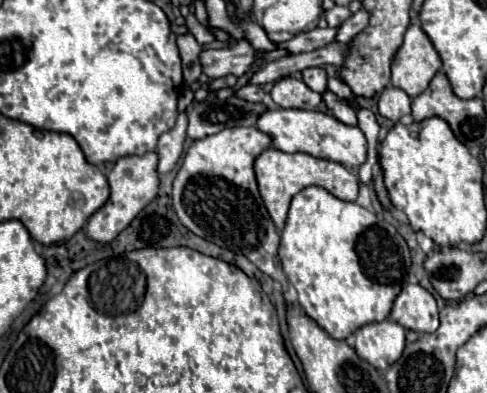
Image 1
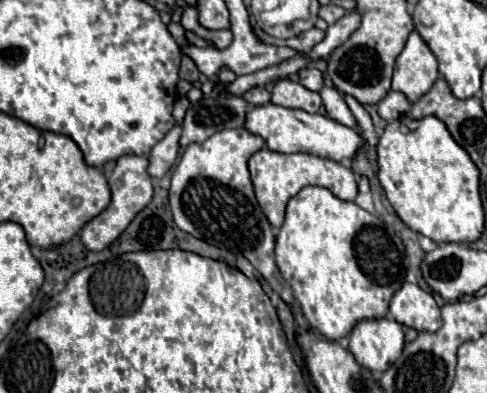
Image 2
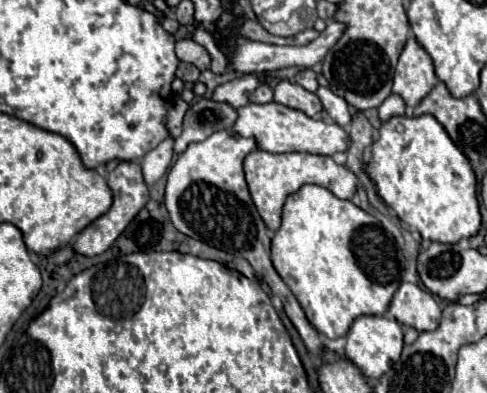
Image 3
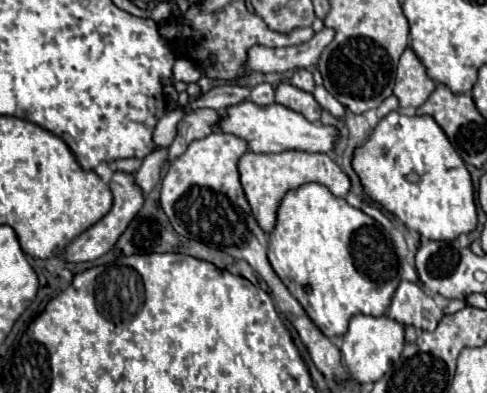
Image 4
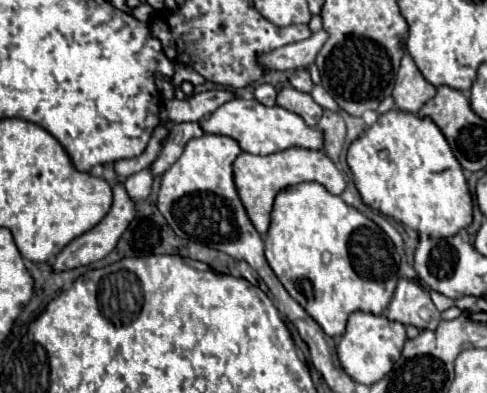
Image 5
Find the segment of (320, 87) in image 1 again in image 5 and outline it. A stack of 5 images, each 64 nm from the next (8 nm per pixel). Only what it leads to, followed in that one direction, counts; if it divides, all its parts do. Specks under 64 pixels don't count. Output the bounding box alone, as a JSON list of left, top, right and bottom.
[290,68,314,92]

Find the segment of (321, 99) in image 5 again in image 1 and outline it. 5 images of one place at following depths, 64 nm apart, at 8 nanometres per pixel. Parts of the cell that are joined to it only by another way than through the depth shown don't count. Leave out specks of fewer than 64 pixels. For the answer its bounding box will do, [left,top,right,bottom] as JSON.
[322,90,358,126]

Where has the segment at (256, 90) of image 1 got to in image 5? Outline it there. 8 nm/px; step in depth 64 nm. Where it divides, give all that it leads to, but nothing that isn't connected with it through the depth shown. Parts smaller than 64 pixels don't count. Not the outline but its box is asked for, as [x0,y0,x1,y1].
[254,84,276,106]

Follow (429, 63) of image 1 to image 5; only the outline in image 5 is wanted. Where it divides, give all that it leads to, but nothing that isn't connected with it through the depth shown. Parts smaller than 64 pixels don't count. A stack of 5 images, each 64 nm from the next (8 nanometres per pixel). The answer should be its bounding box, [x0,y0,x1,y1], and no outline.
[392,54,436,114]

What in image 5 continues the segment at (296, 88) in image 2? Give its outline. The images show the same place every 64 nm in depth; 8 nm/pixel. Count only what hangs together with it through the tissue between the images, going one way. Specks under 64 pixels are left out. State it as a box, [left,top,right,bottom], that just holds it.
[276,86,324,126]

